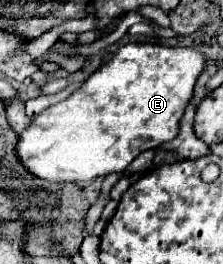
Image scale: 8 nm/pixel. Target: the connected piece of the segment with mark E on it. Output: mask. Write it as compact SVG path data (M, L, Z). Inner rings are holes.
M128 42L114 58L98 68L74 94L64 102L46 108L20 134L16 152L24 166L50 182L86 182L112 172L124 172L126 166L144 150L170 142L180 132L180 120L192 100L194 84L206 68L206 56L194 46L172 48L152 42Z

